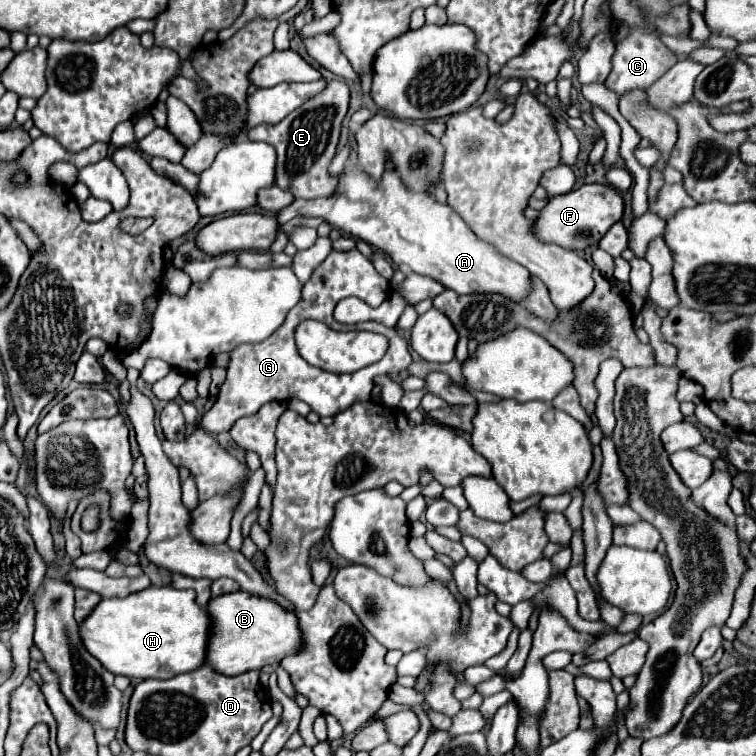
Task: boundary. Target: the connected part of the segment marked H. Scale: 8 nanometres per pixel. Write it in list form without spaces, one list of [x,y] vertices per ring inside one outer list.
[[[149,587],[123,599],[101,599],[79,627],[83,645],[105,669],[137,679],[169,679],[199,669],[207,661],[211,617],[195,601],[195,591]]]

